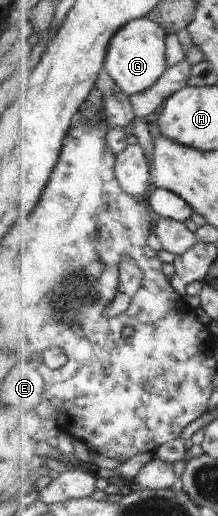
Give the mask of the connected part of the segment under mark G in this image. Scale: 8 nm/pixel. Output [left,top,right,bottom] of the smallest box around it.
[106,17,170,97]

